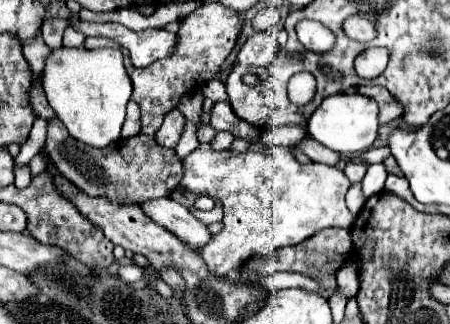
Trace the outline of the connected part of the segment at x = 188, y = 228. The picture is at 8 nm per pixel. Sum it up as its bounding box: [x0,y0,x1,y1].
[141,197,211,249]

